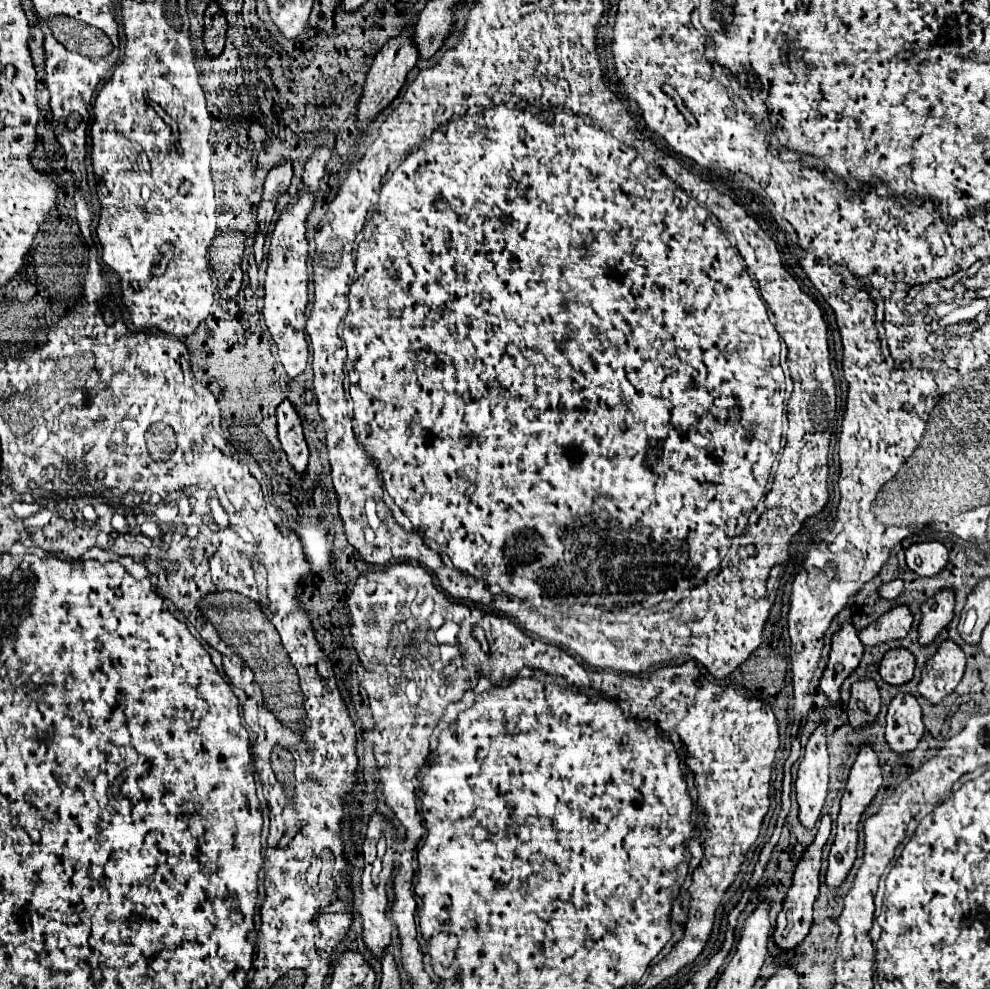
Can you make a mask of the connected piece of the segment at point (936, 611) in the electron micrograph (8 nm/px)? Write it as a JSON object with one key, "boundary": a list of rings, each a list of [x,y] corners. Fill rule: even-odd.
{"boundary":[[[944,589],[924,601],[920,605],[922,611],[922,621],[918,625],[918,643],[922,647],[934,643],[938,633],[952,621],[954,615],[954,595],[952,591]]]}

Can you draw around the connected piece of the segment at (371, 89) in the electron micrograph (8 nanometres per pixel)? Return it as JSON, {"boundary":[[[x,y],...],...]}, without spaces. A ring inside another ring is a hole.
{"boundary":[[[410,29],[404,31],[402,37],[394,37],[390,39],[382,49],[380,53],[374,57],[374,63],[372,67],[368,69],[366,73],[366,83],[362,87],[362,97],[360,97],[360,103],[358,103],[358,115],[356,115],[356,127],[360,129],[362,135],[368,133],[368,127],[370,123],[378,117],[378,113],[382,109],[386,109],[394,97],[400,93],[404,81],[406,81],[406,75],[410,73],[410,69],[416,65],[418,61],[418,53],[414,53],[414,43],[410,41]]]}

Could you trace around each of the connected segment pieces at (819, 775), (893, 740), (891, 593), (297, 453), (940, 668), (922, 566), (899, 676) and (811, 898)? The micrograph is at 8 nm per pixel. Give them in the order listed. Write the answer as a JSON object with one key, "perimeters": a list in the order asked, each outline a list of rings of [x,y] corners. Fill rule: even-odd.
{"perimeters":[[[[818,725],[810,737],[804,759],[798,767],[796,797],[800,805],[800,823],[804,829],[814,829],[828,795],[828,751],[826,751],[826,729]]],[[[898,695],[892,699],[886,717],[886,743],[896,755],[904,755],[916,749],[922,739],[922,711],[914,695]]],[[[894,579],[892,583],[886,583],[880,587],[880,595],[886,599],[896,599],[904,593],[904,581],[902,579]]],[[[282,401],[278,405],[276,417],[278,417],[278,439],[288,457],[288,463],[298,475],[304,475],[308,465],[308,445],[302,435],[300,417],[290,401]]],[[[944,641],[936,655],[926,663],[922,671],[922,681],[918,685],[920,695],[930,703],[938,705],[948,697],[964,675],[966,657],[954,641]]],[[[940,541],[916,543],[906,549],[906,563],[918,577],[936,577],[948,565],[948,549]]],[[[892,649],[880,663],[880,677],[888,685],[902,685],[914,677],[914,655],[908,649]]],[[[824,815],[822,821],[820,821],[820,825],[818,825],[818,835],[816,835],[814,843],[806,849],[806,853],[802,855],[800,865],[794,871],[792,887],[788,891],[788,897],[784,901],[782,911],[778,913],[778,923],[776,923],[776,929],[774,929],[774,943],[780,947],[780,951],[792,951],[792,949],[796,949],[806,939],[806,935],[810,933],[810,927],[812,927],[812,905],[814,905],[816,895],[818,895],[820,853],[822,853],[824,843],[828,841],[828,837],[830,837],[830,817]]]]}

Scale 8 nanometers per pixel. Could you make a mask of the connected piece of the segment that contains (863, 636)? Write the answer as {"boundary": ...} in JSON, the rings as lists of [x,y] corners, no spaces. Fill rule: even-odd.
{"boundary":[[[900,605],[878,617],[866,629],[862,629],[858,633],[858,639],[866,647],[876,647],[892,639],[904,639],[910,627],[912,627],[912,613],[906,605]]]}

